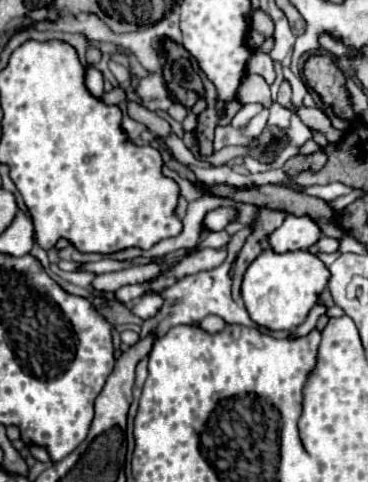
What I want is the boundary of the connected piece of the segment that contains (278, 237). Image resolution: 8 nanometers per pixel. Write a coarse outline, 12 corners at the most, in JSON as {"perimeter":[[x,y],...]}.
{"perimeter":[[288,215],[272,233],[276,253],[306,251],[322,231],[312,217]]}

